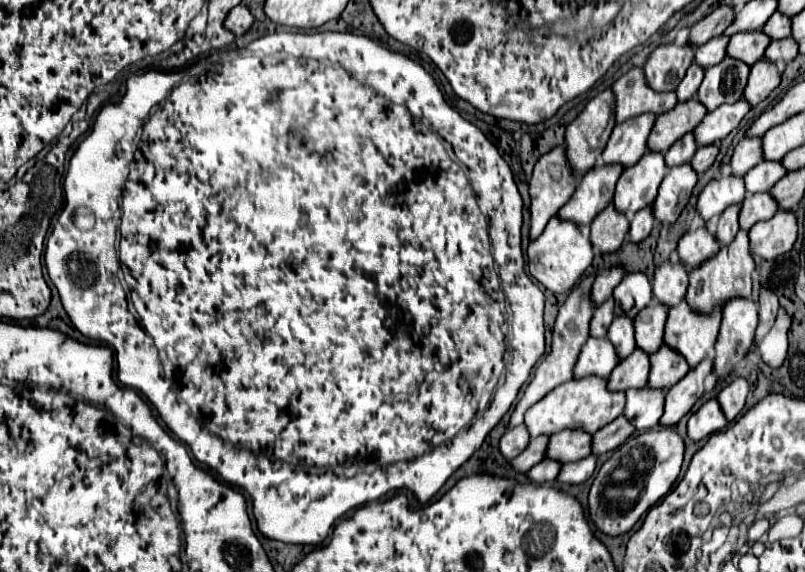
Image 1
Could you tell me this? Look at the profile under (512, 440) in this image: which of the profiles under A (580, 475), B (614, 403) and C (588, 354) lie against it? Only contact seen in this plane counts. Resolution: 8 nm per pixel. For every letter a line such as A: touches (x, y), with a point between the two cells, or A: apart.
A: apart
B: touches (527, 431)
C: apart

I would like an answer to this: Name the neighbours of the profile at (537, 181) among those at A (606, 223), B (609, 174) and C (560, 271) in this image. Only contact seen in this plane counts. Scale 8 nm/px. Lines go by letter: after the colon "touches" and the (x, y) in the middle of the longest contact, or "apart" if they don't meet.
A: apart
B: touches (569, 198)
C: touches (544, 228)

